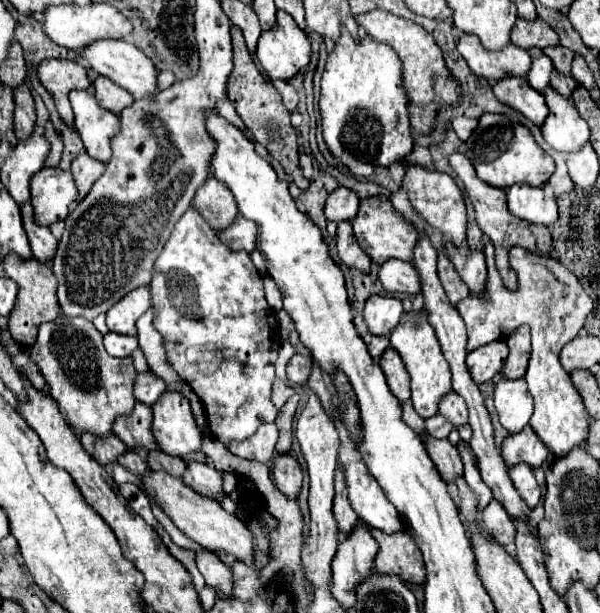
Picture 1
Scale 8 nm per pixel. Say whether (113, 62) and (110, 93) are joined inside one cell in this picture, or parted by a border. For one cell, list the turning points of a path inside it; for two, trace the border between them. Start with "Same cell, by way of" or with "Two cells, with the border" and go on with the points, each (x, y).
Two cells, with the border (98, 75), (109, 78), (117, 86), (130, 92), (134, 100)

